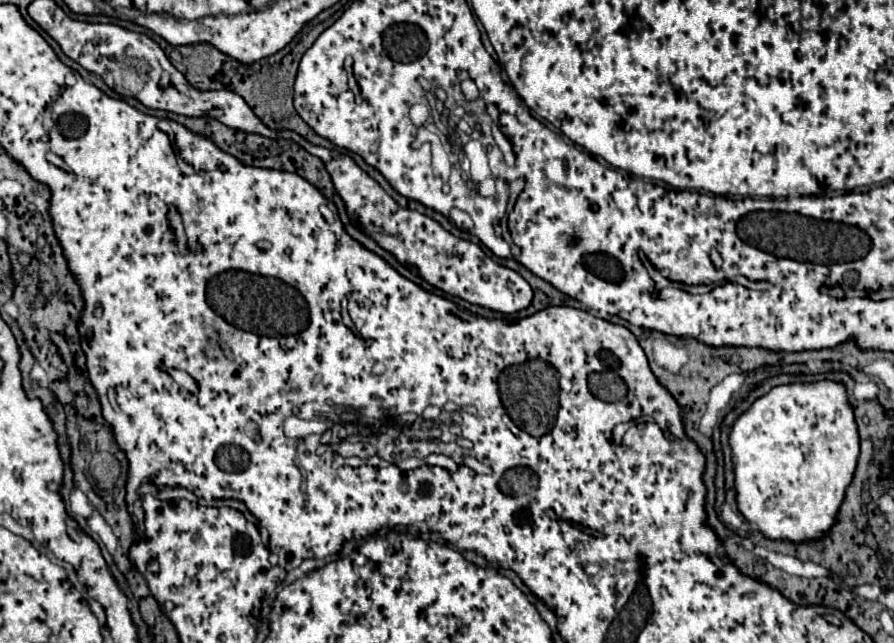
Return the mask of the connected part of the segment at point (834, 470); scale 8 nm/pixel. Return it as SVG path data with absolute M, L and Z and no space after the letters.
M819 381L811 383L811 387L801 383L775 387L735 421L729 439L735 463L737 505L751 525L757 525L769 539L789 539L793 543L817 539L829 531L859 457L857 425L843 385Z

